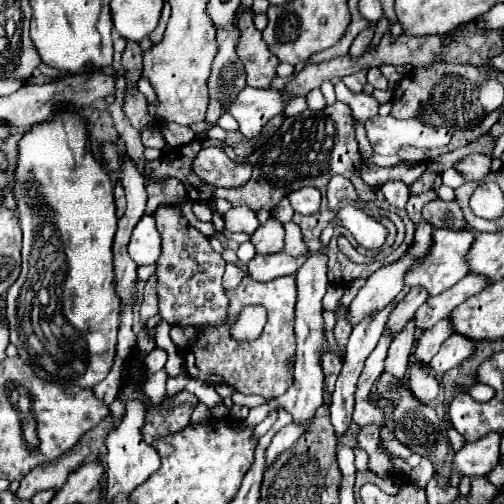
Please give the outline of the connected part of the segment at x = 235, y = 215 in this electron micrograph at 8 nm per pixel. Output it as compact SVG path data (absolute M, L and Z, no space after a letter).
M243 205L243 207L233 207L231 211L225 213L225 227L227 227L229 231L241 231L241 233L253 235L259 225L261 225L261 223L259 223L255 211L247 209L247 205Z

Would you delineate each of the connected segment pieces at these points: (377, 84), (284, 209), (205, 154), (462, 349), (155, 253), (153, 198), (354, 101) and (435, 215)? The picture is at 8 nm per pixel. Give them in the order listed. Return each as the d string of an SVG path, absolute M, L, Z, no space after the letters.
M367 69L367 83L373 85L375 89L387 89L387 79L379 69Z
M283 199L283 201L273 209L273 217L275 217L277 221L281 221L281 223L287 223L287 221L293 217L293 207L291 207L291 203L289 203L287 199Z
M207 147L193 161L195 173L215 187L239 187L251 177L249 161L231 161L223 147Z
M451 335L439 349L439 353L431 359L431 369L435 373L445 373L453 367L457 367L461 361L465 361L475 351L475 341L463 341L463 337Z
M145 215L133 229L129 241L129 255L137 265L151 265L159 259L159 251L161 251L161 235L155 227L155 217Z
M167 177L163 181L155 181L155 179L147 179L145 181L147 185L147 195L149 195L149 201L147 201L147 213L153 213L157 209L159 203L181 203L185 201L186 191L183 183L175 177Z
M341 81L335 83L335 95L337 95L337 101L343 101L351 107L353 111L353 119L357 123L365 123L367 119L375 117L377 115L377 109L379 109L379 103L373 95L367 95L367 93L351 93Z
M443 199L429 201L423 207L423 219L427 223L431 223L433 227L455 227L455 229L459 229L459 227L467 225L457 203L447 203Z

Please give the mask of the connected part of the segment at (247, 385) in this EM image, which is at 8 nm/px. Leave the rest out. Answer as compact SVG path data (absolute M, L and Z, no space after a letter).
M249 275L243 277L243 281L235 287L225 291L229 297L227 315L233 321L237 311L245 305L261 303L267 309L267 325L259 339L253 343L239 343L231 341L227 335L227 327L219 325L219 329L203 329L197 333L197 341L193 341L185 351L185 371L189 377L199 379L207 385L227 383L235 391L243 395L261 395L263 399L273 399L283 395L291 387L291 361L295 357L295 333L293 333L293 313L295 313L295 297L297 297L297 285L295 277L279 277L267 283L259 283L251 279Z

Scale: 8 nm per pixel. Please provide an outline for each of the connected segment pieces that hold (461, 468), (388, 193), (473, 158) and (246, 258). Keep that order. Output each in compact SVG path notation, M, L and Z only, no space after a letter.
M489 433L487 437L475 441L475 443L465 443L451 461L451 485L459 487L463 477L485 477L489 475L495 465L499 463L499 433Z
M387 181L387 183L381 187L381 191L383 191L385 199L387 199L391 205L399 207L399 209L403 209L405 203L407 203L407 199L409 199L409 187L407 187L403 181Z
M467 155L465 161L455 163L455 169L459 169L467 181L479 181L491 171L491 159L487 155Z
M251 241L239 245L239 249L237 249L237 257L239 257L239 261L243 261L243 265L247 265L247 263L255 257L255 247L251 245Z

